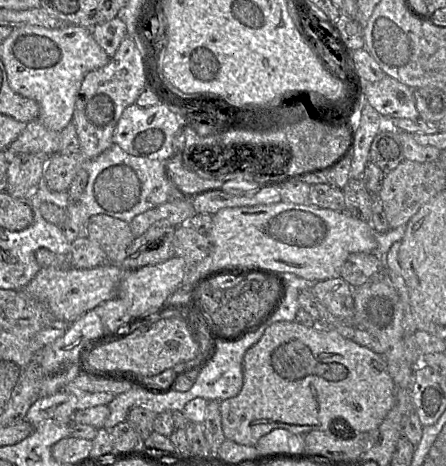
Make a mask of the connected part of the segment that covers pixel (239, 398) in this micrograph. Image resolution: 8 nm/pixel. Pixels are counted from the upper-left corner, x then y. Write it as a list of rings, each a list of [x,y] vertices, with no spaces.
[[[295,321],[274,322],[267,327],[261,339],[247,350],[243,359],[243,387],[240,393],[226,400],[221,401],[222,428],[225,438],[241,445],[255,446],[261,437],[274,429],[285,429],[296,435],[305,435],[311,431],[332,431],[334,435],[342,433],[349,434],[341,423],[346,423],[350,428],[350,435],[358,433],[371,433],[383,422],[390,410],[395,406],[395,385],[388,372],[387,364],[382,355],[378,355],[372,350],[363,347],[352,340],[346,339],[338,334],[334,329],[318,325],[307,327]]]

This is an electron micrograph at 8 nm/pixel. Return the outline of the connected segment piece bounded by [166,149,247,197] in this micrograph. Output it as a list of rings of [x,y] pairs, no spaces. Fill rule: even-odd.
[[[178,150],[173,156],[166,161],[166,171],[169,179],[175,186],[176,190],[186,197],[221,189],[224,183],[235,179],[237,174],[245,175],[238,169],[218,169],[217,171],[205,172],[196,166],[196,172],[185,166],[182,157],[182,150]]]

